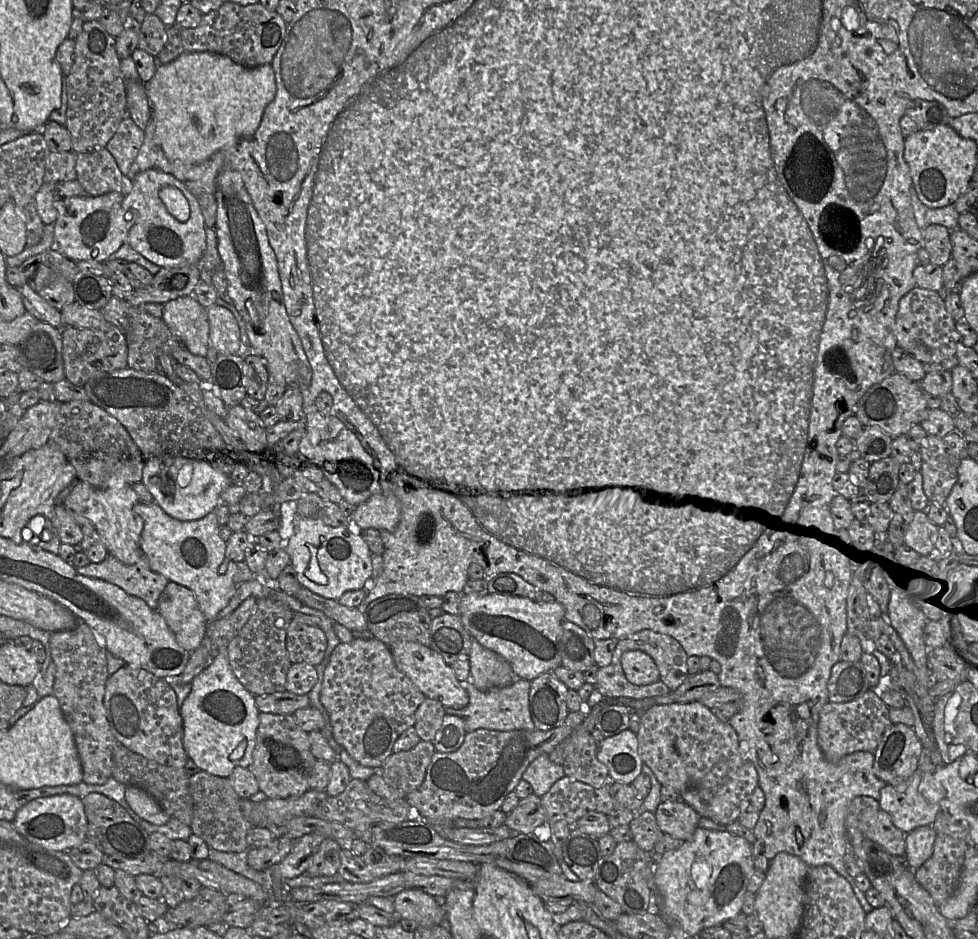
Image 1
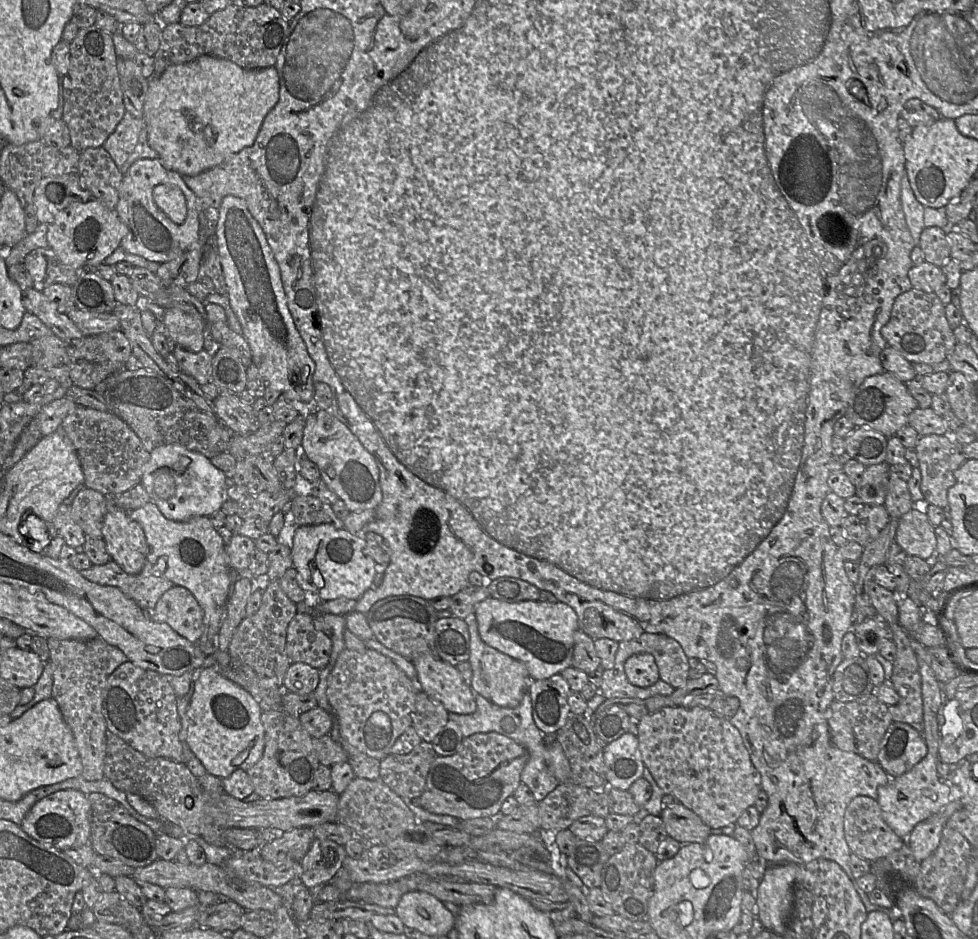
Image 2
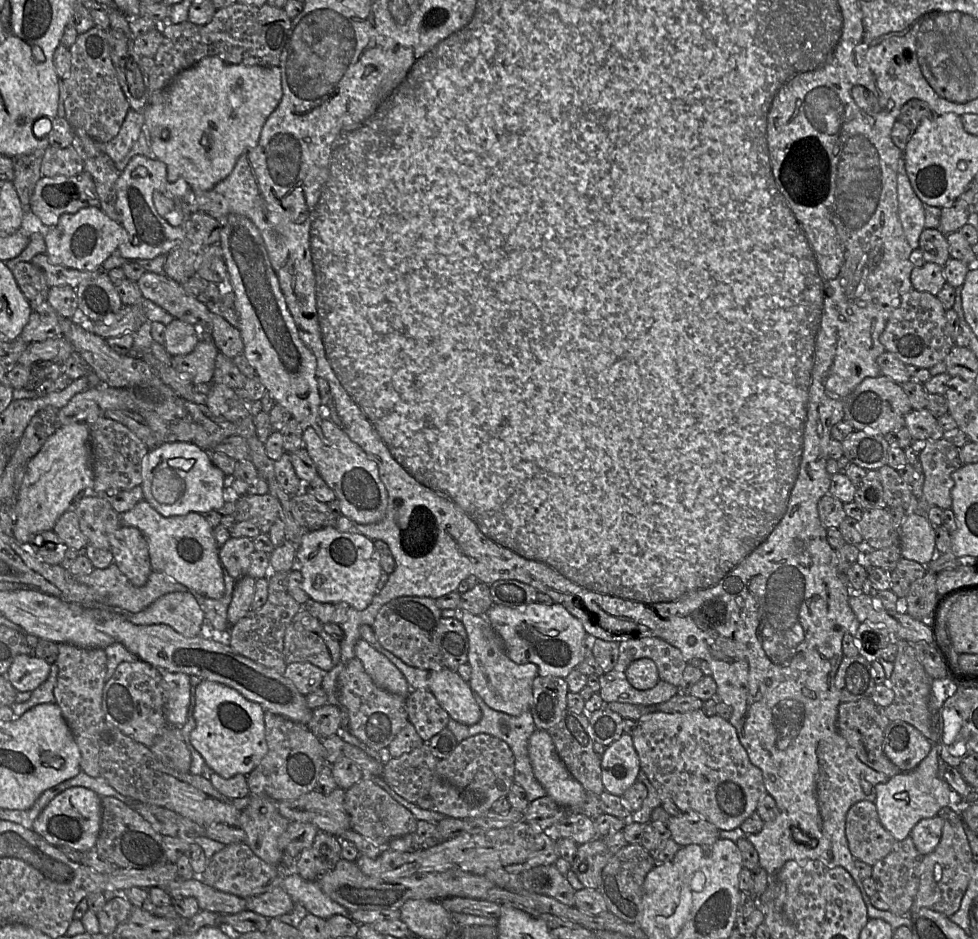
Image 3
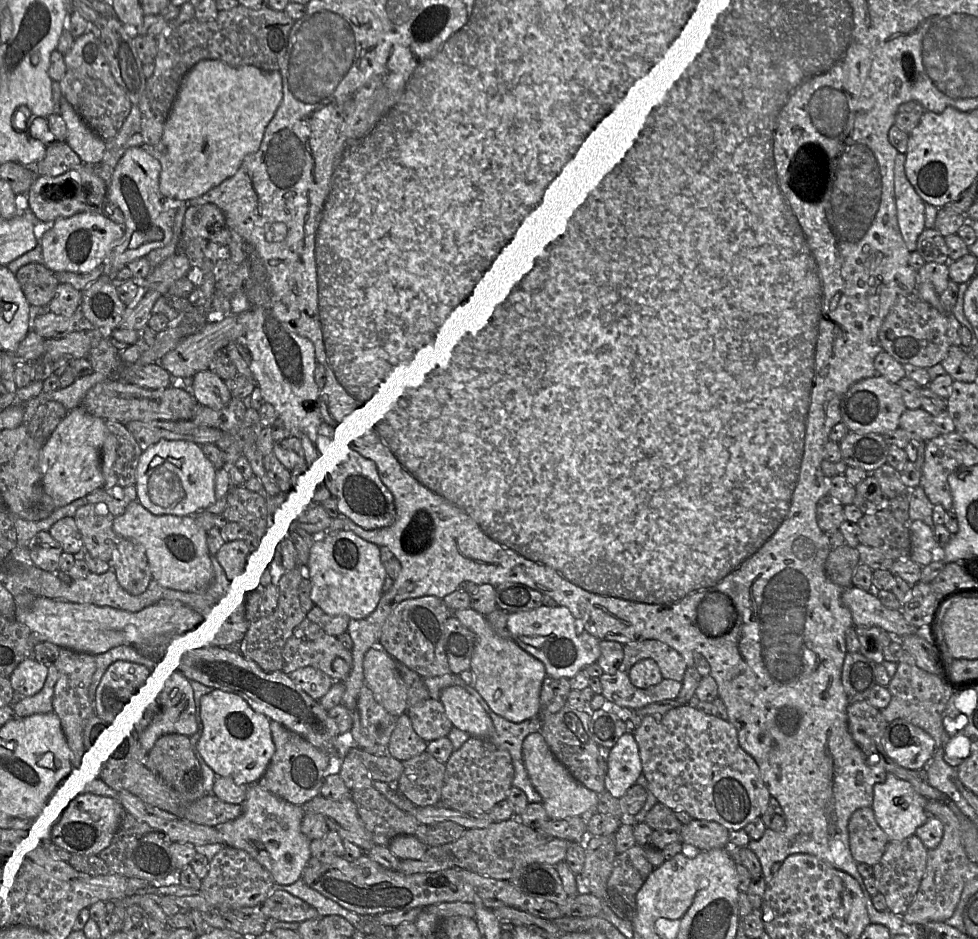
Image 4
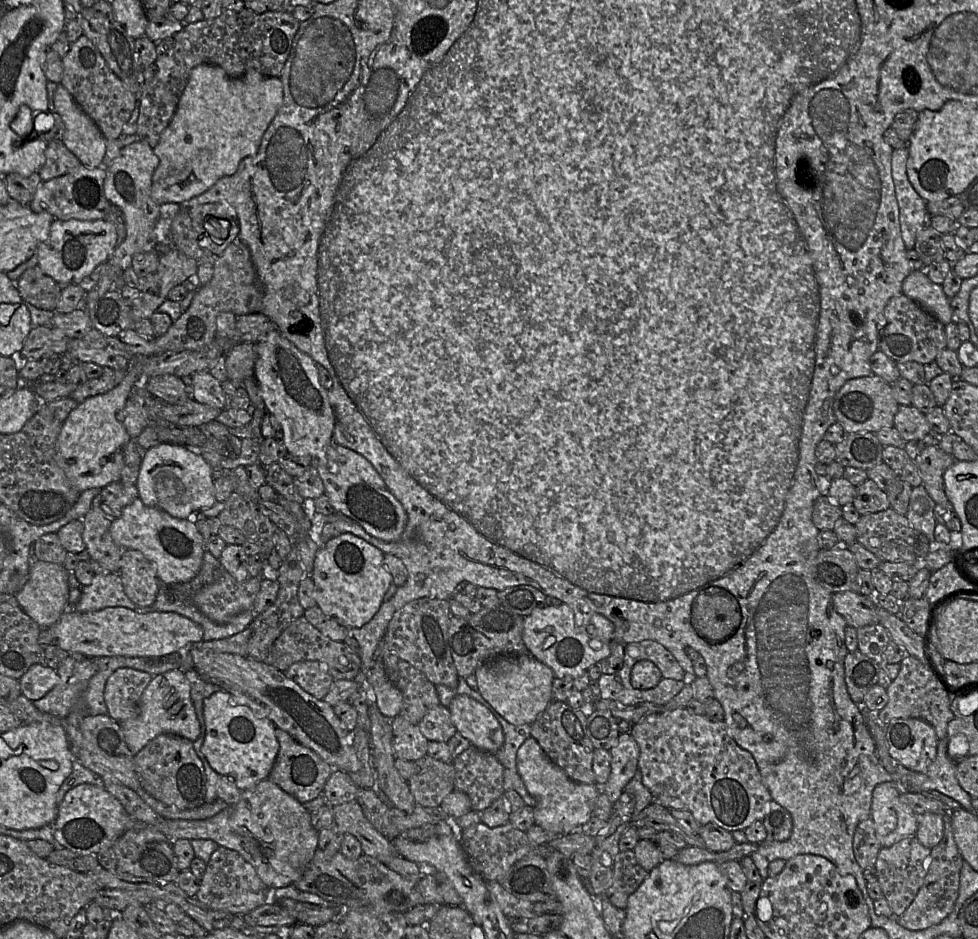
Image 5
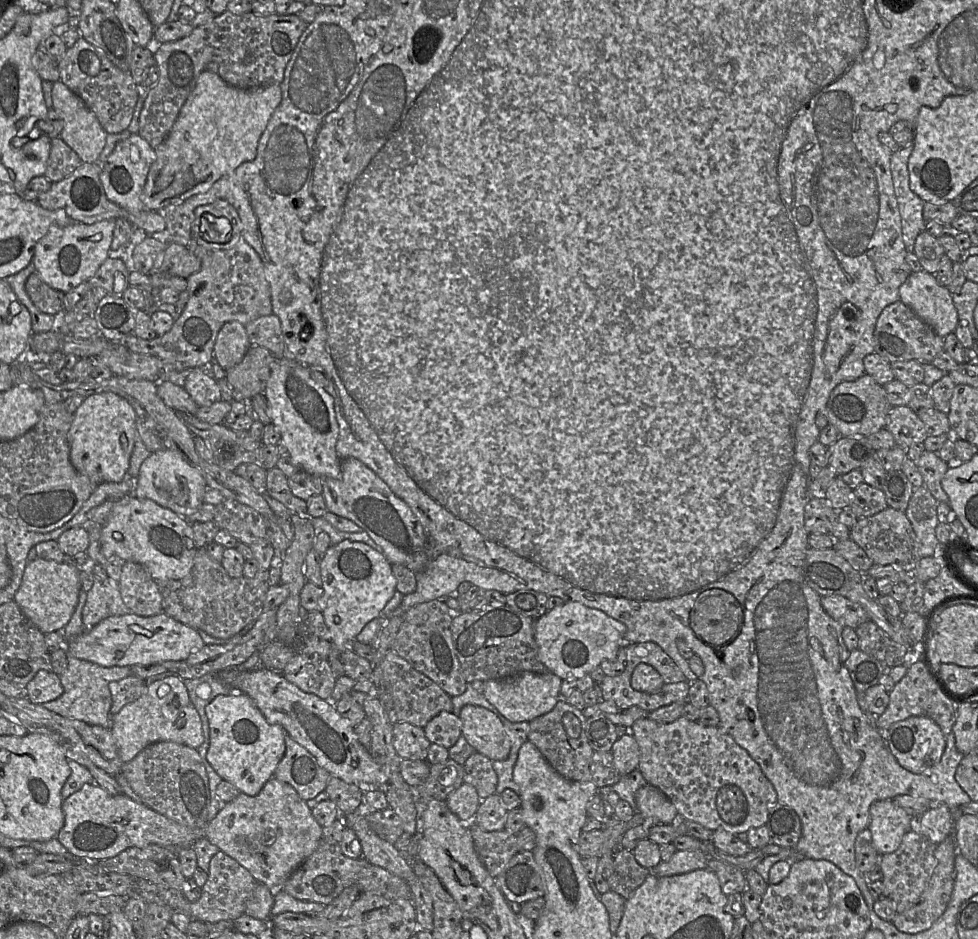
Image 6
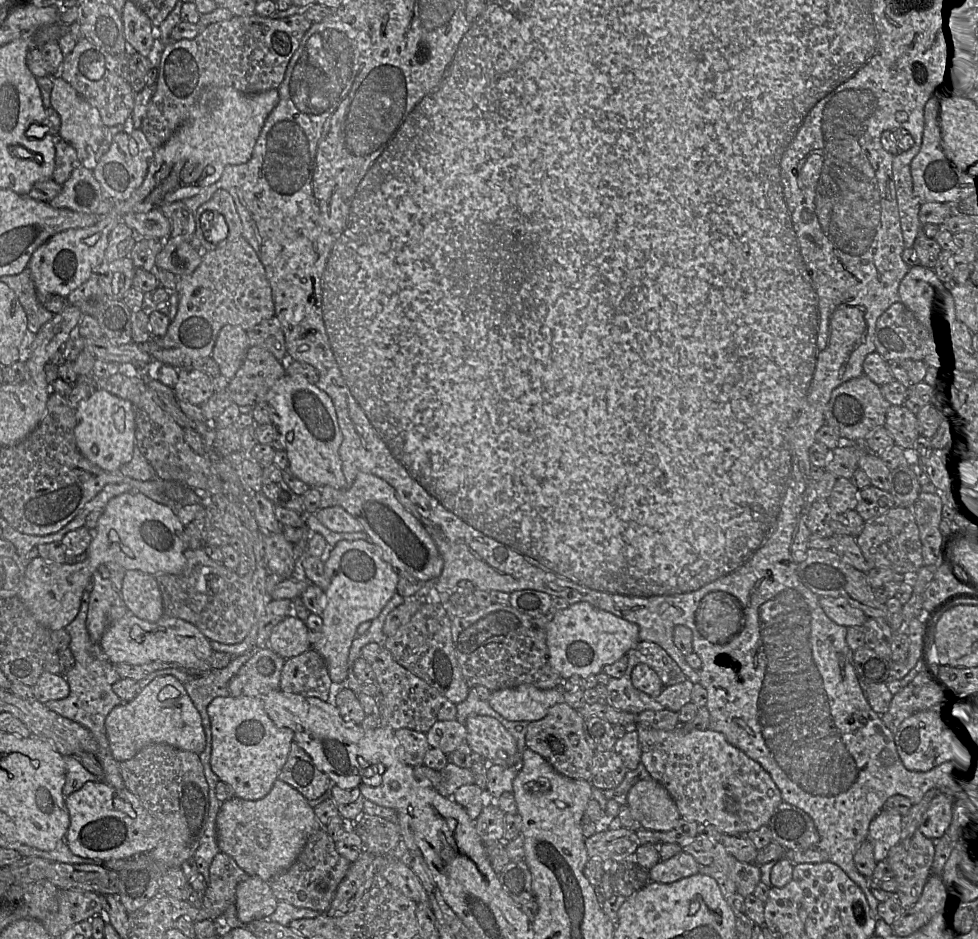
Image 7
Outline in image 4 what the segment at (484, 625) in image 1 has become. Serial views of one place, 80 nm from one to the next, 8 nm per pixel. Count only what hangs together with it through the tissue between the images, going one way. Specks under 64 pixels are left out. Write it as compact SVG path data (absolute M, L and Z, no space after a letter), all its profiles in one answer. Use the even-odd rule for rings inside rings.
M540 606L528 611L517 611L508 613L507 630L513 639L523 650L540 660L546 670L546 675L552 678L571 679L586 666L597 662L600 656L600 641L588 632L578 633L575 618L564 606Z

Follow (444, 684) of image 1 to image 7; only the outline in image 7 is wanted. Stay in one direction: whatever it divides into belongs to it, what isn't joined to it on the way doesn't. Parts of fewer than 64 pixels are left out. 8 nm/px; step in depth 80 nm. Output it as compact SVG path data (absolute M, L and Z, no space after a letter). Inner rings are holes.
M474 715L468 717L465 727L466 742L469 747L489 764L510 767L518 761L517 742L497 719L490 716Z

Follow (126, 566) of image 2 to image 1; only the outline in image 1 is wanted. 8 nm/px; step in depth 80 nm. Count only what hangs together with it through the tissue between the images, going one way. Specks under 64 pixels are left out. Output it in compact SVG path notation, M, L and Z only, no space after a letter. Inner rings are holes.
M114 473L107 482L107 486L95 489L87 501L87 517L94 525L109 554L126 565L135 564L142 556L141 533L144 527L143 519L134 511L139 498L121 473Z

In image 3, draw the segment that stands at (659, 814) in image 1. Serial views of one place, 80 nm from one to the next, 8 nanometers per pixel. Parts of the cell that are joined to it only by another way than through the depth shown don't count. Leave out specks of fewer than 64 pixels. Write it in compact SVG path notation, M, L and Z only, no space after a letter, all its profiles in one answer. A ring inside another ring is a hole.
M696 812L671 816L667 827L671 838L681 847L691 844L712 845L720 838L720 830Z

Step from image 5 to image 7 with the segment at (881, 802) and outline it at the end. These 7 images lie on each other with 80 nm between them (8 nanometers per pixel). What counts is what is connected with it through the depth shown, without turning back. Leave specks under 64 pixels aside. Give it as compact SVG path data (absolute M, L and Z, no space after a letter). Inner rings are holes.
M883 808L872 820L869 837L874 847L874 857L885 861L890 850L901 841L903 816L894 809Z

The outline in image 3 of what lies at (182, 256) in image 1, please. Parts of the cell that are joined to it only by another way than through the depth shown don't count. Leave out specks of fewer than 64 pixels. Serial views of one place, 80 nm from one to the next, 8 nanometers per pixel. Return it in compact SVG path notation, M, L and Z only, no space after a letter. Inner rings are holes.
M142 155L134 156L116 181L116 208L121 225L127 232L127 240L115 253L127 260L147 260L159 255L168 255L184 239L186 223L193 213L194 191L182 178L175 182L167 180L166 165L158 159L149 159ZM158 191L174 201L175 207L182 213L182 224L170 225L155 208L153 193Z

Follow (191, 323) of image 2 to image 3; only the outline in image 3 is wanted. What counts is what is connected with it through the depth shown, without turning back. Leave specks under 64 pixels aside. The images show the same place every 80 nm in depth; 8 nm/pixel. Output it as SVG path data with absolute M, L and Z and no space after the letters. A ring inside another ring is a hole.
M174 318L165 325L164 347L171 356L192 352L200 339L200 330L190 323Z

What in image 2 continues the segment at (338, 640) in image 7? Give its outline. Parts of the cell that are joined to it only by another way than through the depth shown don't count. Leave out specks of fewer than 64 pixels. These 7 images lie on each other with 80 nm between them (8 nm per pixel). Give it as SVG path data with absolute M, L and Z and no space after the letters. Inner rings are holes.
M290 504L281 512L284 516L284 526L277 537L278 543L291 548L293 567L298 572L298 583L309 596L310 602L337 598L358 600L372 587L377 572L377 563L369 553L363 534L352 534L345 528L336 529L330 524L297 526Z

